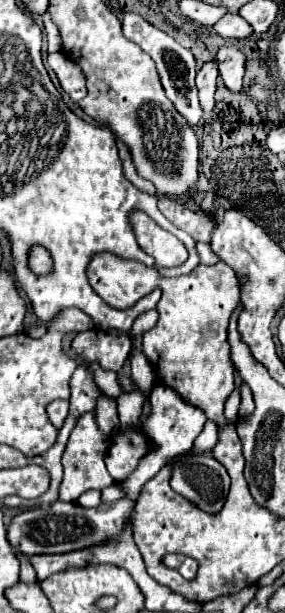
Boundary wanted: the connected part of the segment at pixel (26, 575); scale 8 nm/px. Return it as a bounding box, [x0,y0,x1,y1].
[19,555,37,583]

